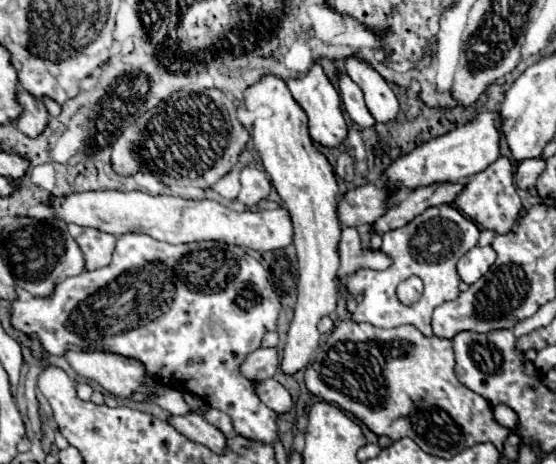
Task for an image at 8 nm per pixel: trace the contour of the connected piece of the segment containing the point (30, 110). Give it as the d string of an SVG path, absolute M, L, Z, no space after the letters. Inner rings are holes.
M18 91L18 101L24 107L24 115L16 119L16 127L26 135L26 137L38 137L44 133L44 127L50 121L50 113L46 105L30 95L28 91Z

